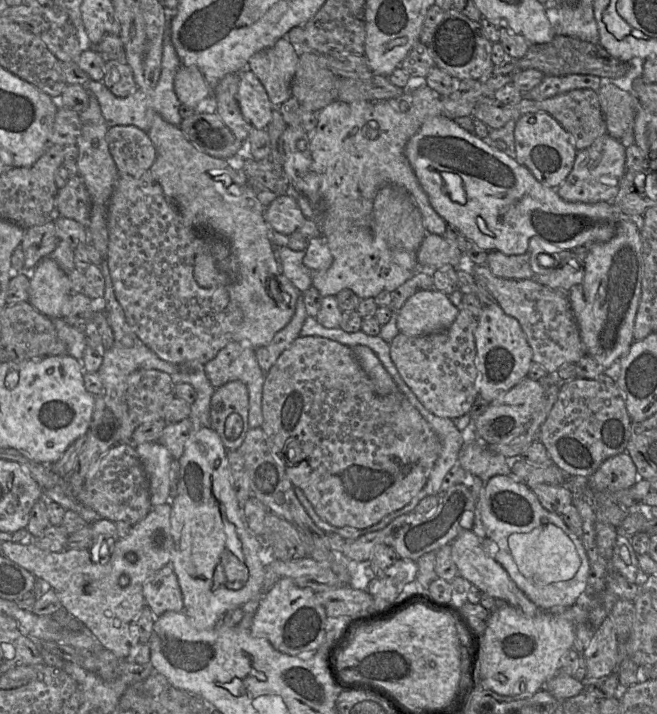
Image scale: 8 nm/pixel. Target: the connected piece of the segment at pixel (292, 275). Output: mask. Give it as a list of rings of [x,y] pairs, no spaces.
[[[287,246],[277,247],[277,261],[283,274],[292,282],[300,293],[312,286],[313,272],[303,264],[305,251],[293,251]]]

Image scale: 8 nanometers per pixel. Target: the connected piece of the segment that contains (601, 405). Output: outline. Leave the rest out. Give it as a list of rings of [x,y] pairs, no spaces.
[[[604,373],[595,379],[562,382],[557,400],[540,430],[541,442],[552,463],[568,477],[590,477],[606,459],[626,452],[631,418],[617,382]]]

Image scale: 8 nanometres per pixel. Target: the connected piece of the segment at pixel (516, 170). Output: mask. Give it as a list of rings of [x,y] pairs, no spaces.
[[[434,116],[431,117],[429,119],[427,119],[419,128],[419,130],[408,140],[406,146],[405,146],[405,156],[408,159],[420,185],[422,186],[423,190],[426,192],[429,202],[431,204],[431,206],[434,208],[434,210],[448,223],[451,224],[453,226],[455,226],[457,229],[459,229],[462,234],[465,236],[465,238],[467,240],[470,240],[472,242],[474,242],[477,246],[479,246],[481,249],[489,252],[489,251],[498,251],[501,253],[504,253],[506,255],[521,255],[521,254],[525,254],[525,253],[530,253],[531,249],[533,248],[544,248],[544,249],[551,249],[554,251],[558,251],[558,250],[564,250],[564,251],[571,251],[576,247],[579,246],[589,246],[595,242],[606,242],[608,240],[610,240],[615,232],[616,232],[616,225],[617,223],[622,220],[622,219],[640,219],[640,218],[627,218],[625,217],[625,215],[614,205],[612,204],[612,201],[609,202],[597,202],[597,203],[582,203],[582,202],[567,202],[565,200],[563,200],[557,193],[556,189],[547,187],[545,185],[543,185],[542,183],[540,183],[539,181],[537,181],[535,179],[535,177],[532,175],[532,173],[523,165],[519,164],[514,158],[512,158],[511,156],[509,156],[507,153],[505,153],[504,151],[498,150],[494,147],[491,147],[489,144],[485,143],[484,140],[480,139],[479,137],[477,137],[475,134],[470,133],[466,130],[464,130],[463,128],[461,128],[453,119],[450,119],[446,116]]]

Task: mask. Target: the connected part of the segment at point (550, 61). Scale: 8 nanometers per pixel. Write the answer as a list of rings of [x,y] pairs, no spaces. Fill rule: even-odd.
[[[555,35],[547,43],[529,44],[526,54],[512,62],[520,69],[536,69],[546,76],[582,74],[600,78],[619,79],[627,73],[628,62],[610,55],[600,44],[593,44],[570,35]]]

